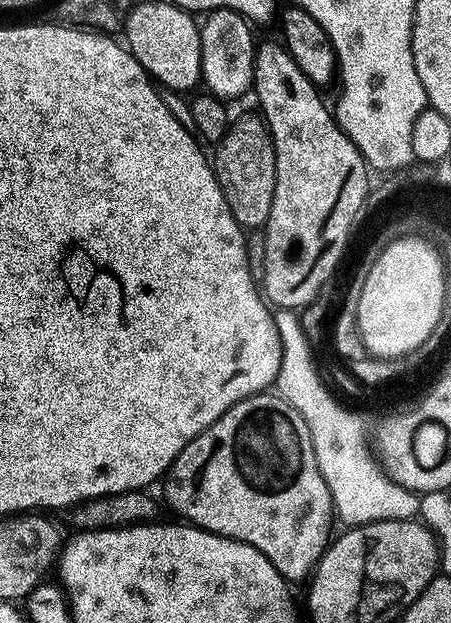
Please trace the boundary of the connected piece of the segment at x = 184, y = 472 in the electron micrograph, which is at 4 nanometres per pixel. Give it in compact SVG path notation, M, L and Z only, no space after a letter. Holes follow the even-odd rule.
M228 412L222 420L213 423L202 436L189 443L183 454L179 454L179 458L173 463L171 477L173 476L174 482L177 483L178 490L189 491L193 496L198 495L197 500L183 501L181 508L190 516L186 517L196 527L204 528L206 532L213 532L217 536L227 536L255 545L277 565L286 580L308 581L316 573L317 563L328 550L331 537L334 535L333 496L325 496L325 488L321 488L321 496L305 496L305 492L297 496L297 492L289 490L289 496L281 496L281 500L269 500L269 496L257 496L257 500L253 500L257 508L253 508L253 512L241 512L241 504L249 504L249 500L241 500L239 493L233 490L236 489L237 482L247 478L242 468L242 457L237 449L231 446L231 437L237 433L238 422L238 413ZM201 479L205 479L209 484L226 484L229 487L226 489L229 490L201 492ZM225 500L229 500L228 507L221 508Z

